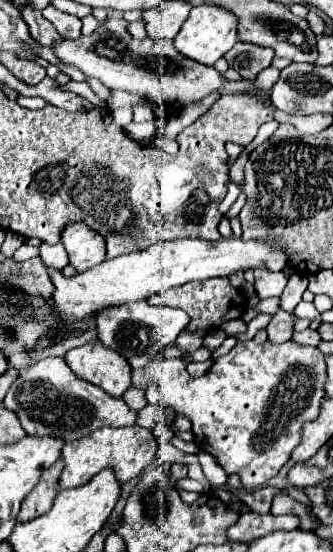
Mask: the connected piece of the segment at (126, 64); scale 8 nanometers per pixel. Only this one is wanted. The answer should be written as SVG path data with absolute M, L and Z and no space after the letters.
M109 17L105 23L97 27L97 31L89 37L79 37L75 41L61 41L55 47L57 57L81 69L87 77L99 79L103 85L111 89L127 89L137 95L149 95L153 99L161 99L171 107L183 107L187 103L195 103L209 95L215 89L223 93L243 93L251 89L251 81L225 81L215 67L207 67L185 59L173 49L171 41L153 41L143 39L137 41L127 33L127 21Z

